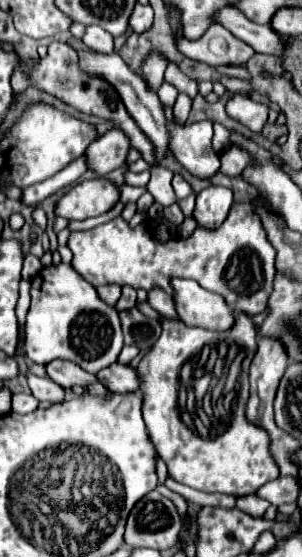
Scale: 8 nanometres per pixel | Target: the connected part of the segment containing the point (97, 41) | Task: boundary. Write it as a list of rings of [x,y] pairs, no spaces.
[[[88,26],[82,42],[94,52],[102,52],[102,54],[114,52],[114,38],[112,38],[112,34],[108,34],[106,30],[102,30],[98,26]]]

